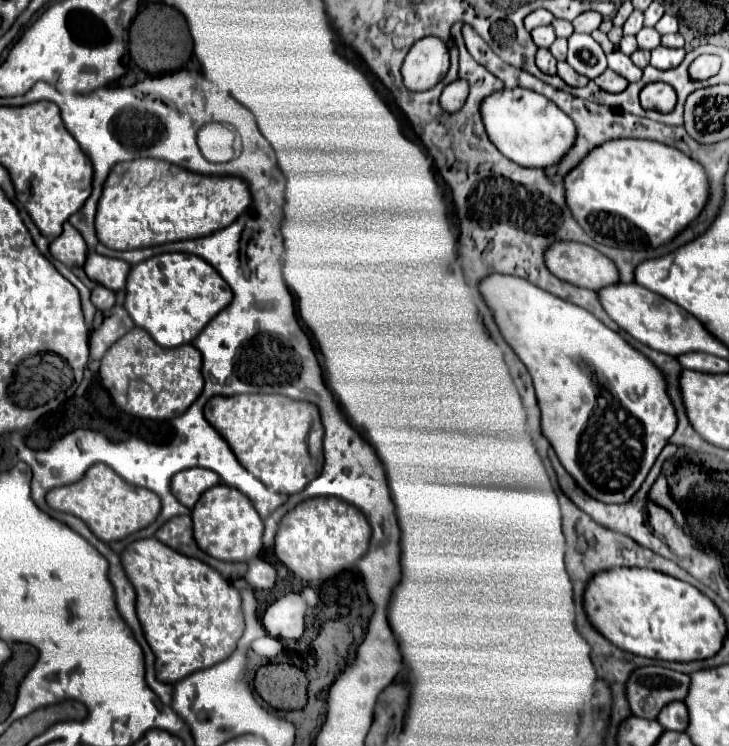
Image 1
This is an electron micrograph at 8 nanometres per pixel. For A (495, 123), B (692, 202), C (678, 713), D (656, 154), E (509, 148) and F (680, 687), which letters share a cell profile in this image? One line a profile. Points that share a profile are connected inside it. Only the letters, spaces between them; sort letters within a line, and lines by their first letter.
A E
B D
C
F

